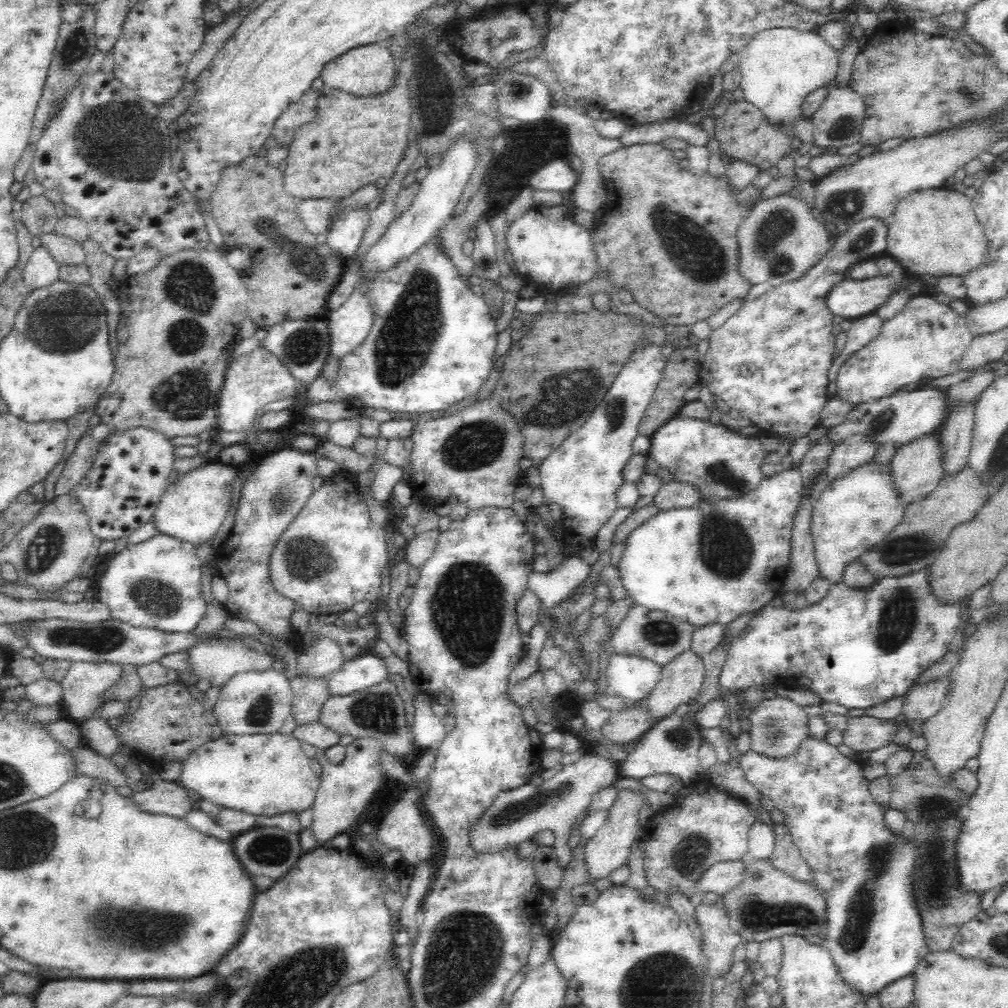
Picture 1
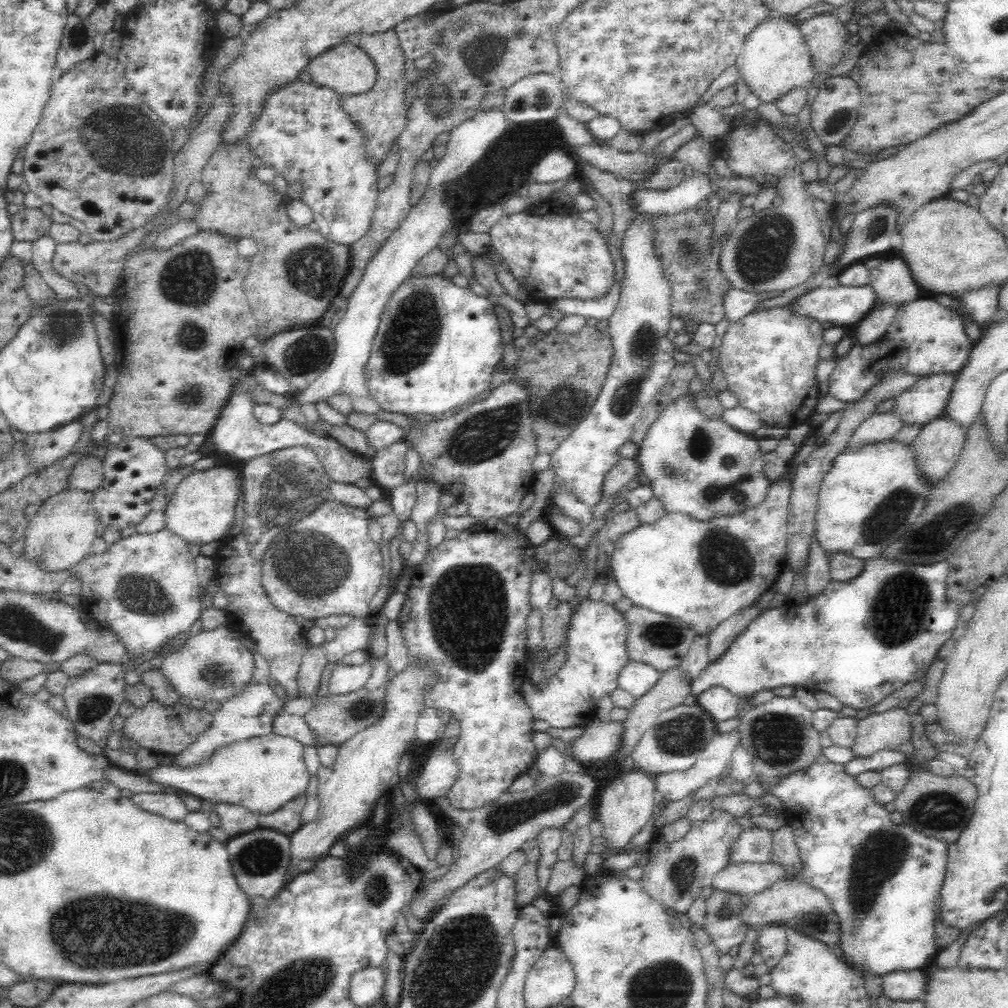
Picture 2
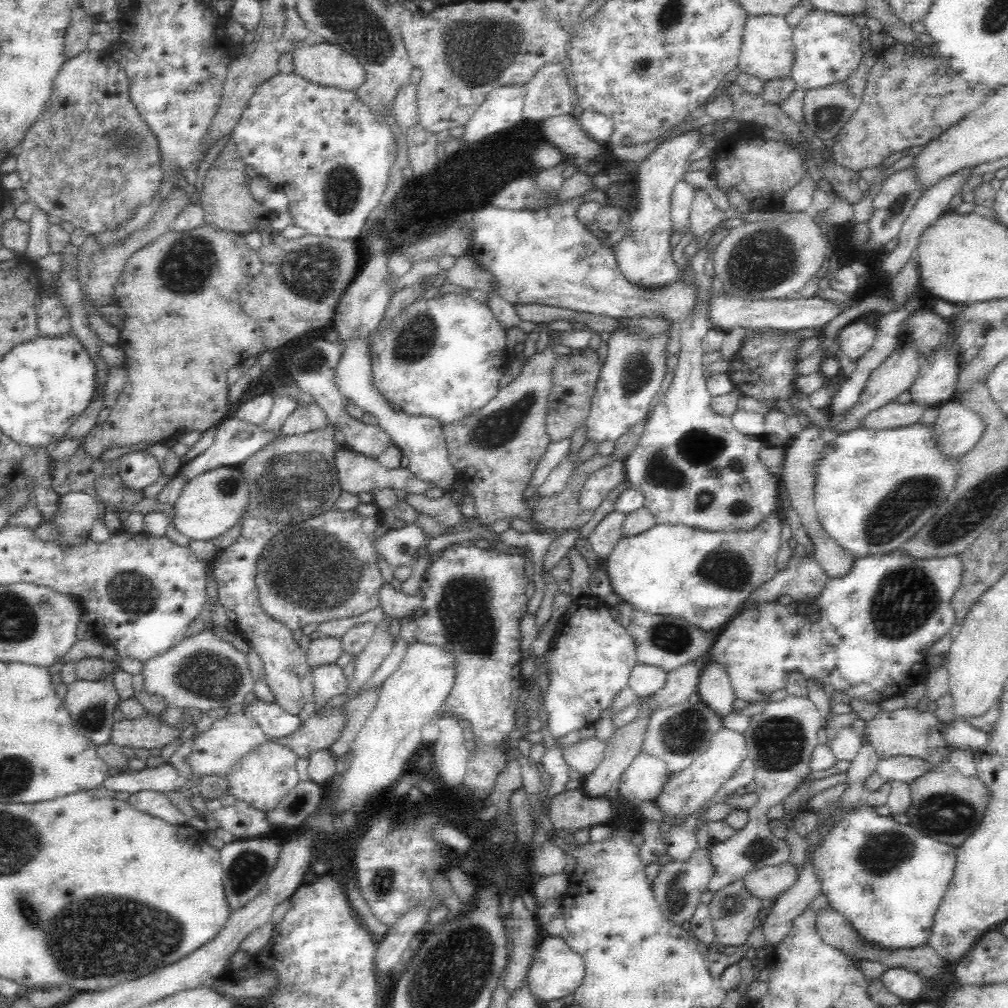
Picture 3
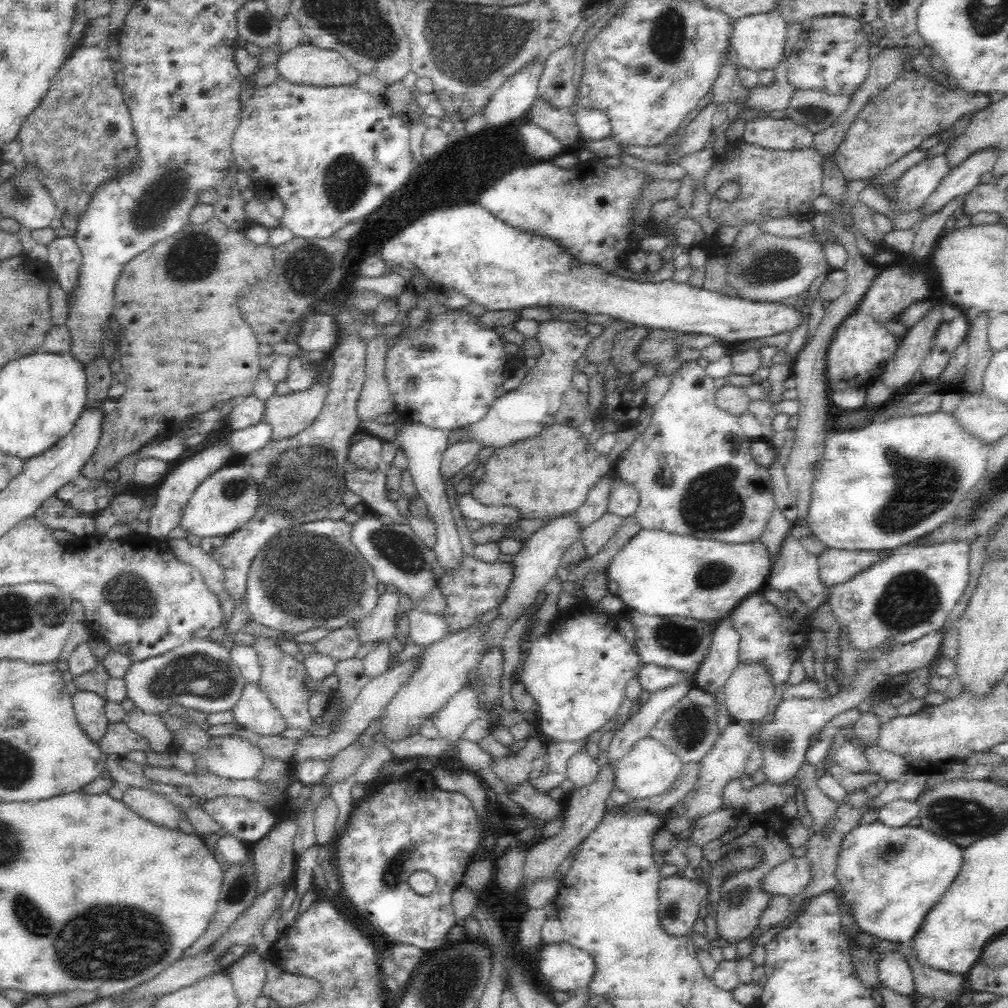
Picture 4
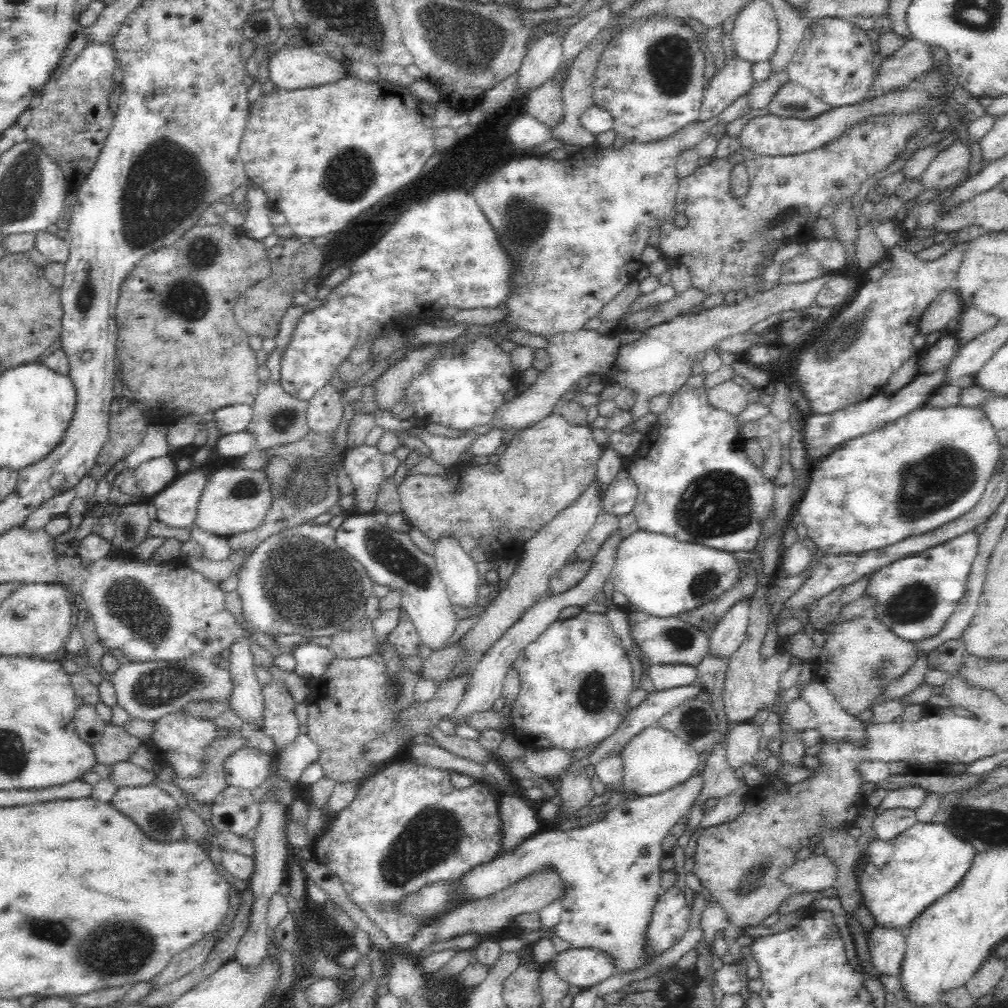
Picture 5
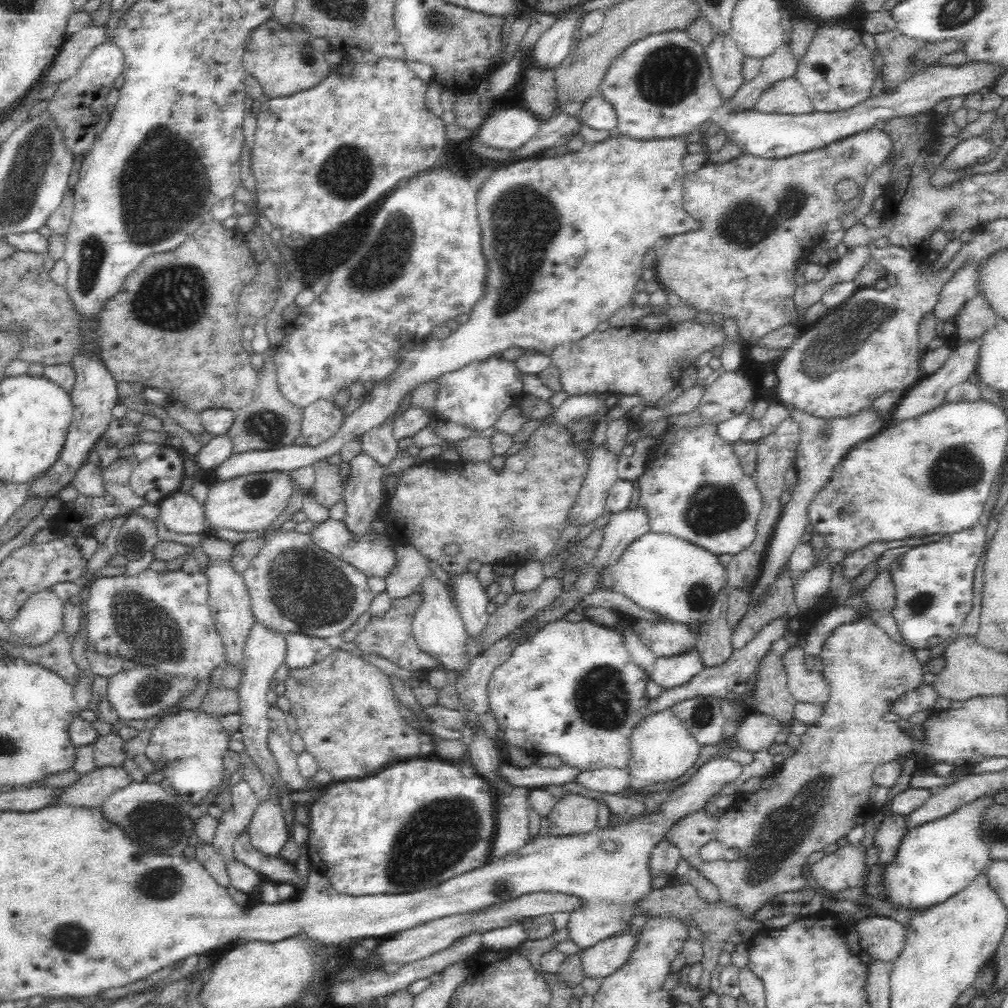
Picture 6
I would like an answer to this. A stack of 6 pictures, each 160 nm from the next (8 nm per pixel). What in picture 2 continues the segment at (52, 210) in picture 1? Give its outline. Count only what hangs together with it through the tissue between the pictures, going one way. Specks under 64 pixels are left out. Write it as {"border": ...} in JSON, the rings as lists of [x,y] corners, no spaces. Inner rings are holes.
{"border":[[[22,206],[11,215],[11,219],[12,231],[17,241],[34,241],[49,235],[53,224],[50,216],[44,214],[40,207],[25,208]]]}

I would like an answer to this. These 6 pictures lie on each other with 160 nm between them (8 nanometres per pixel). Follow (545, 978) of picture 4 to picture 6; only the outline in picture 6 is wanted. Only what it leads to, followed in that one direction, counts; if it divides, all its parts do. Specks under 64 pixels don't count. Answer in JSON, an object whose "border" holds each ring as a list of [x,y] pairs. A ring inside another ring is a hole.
{"border":[[[623,931],[585,948],[582,966],[585,976],[606,978],[616,972],[630,956],[638,940],[638,933]]]}

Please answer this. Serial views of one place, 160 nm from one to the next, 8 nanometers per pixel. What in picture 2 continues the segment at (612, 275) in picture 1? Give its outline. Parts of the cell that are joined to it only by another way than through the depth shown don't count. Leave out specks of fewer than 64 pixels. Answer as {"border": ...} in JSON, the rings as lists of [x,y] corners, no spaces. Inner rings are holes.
{"border":[[[690,124],[683,126],[673,135],[669,135],[668,138],[664,138],[662,142],[658,142],[652,150],[642,150],[642,147],[638,150],[633,151],[617,151],[603,144],[593,143],[593,144],[584,144],[582,147],[577,148],[574,152],[567,145],[566,150],[570,152],[575,158],[579,157],[582,160],[586,161],[590,165],[604,170],[604,172],[610,172],[614,178],[626,178],[630,184],[633,186],[633,190],[648,190],[648,188],[640,188],[644,182],[648,182],[654,174],[656,174],[658,166],[664,164],[666,160],[672,160],[674,152],[680,150],[683,144],[690,140],[693,136],[696,136],[697,130]],[[709,199],[702,200],[694,207],[680,209],[673,213],[652,214],[652,212],[634,210],[634,214],[630,214],[628,224],[626,224],[627,228],[630,228],[636,220],[641,220],[643,224],[649,226],[652,253],[658,258],[662,276],[664,276],[668,289],[670,289],[670,315],[680,318],[684,325],[700,325],[703,323],[716,325],[724,319],[724,300],[728,292],[733,290],[732,282],[729,276],[723,272],[721,266],[722,248],[729,234],[726,232],[725,235],[716,235],[714,216],[710,216],[710,212],[708,212]]]}

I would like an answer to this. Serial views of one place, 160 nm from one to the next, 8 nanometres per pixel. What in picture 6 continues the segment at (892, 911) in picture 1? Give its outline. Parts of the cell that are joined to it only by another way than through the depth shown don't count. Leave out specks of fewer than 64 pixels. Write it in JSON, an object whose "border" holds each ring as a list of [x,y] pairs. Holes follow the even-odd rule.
{"border":[[[982,796],[943,818],[906,831],[891,863],[882,865],[883,898],[913,912],[944,902],[968,888],[992,860],[981,834],[984,813],[996,804],[993,797]]]}

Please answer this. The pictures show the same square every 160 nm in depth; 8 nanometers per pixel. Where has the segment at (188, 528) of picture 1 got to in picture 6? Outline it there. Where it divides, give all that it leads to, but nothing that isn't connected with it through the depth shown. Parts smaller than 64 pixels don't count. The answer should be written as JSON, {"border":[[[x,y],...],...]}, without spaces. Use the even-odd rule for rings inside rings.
{"border":[[[262,471],[209,486],[203,506],[207,525],[248,533],[264,531],[286,510],[295,483],[288,472]]]}

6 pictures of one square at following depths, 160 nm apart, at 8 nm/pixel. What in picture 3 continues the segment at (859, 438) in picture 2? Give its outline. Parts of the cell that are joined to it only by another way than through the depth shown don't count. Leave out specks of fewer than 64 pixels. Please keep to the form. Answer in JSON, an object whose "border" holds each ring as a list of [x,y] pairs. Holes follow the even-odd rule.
{"border":[[[890,402],[862,420],[862,426],[870,430],[892,430],[912,426],[918,422],[924,408],[914,404]]]}

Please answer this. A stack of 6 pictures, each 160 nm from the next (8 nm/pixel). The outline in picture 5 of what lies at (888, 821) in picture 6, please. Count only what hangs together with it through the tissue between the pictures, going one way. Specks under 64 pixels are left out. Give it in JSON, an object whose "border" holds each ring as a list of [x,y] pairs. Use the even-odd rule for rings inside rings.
{"border":[[[896,808],[894,810],[881,810],[874,820],[873,830],[876,838],[888,842],[900,836],[904,830],[918,822],[915,810]]]}

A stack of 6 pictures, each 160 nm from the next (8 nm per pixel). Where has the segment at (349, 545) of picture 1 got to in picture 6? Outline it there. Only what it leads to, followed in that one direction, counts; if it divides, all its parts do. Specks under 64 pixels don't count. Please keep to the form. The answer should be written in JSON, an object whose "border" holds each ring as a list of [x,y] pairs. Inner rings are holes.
{"border":[[[282,527],[282,530],[268,534],[265,541],[265,546],[251,560],[249,567],[241,572],[247,592],[251,596],[251,611],[260,624],[283,634],[300,632],[325,639],[343,634],[359,616],[370,612],[375,594],[366,583],[367,576],[354,565],[318,548],[309,534],[297,534]]]}

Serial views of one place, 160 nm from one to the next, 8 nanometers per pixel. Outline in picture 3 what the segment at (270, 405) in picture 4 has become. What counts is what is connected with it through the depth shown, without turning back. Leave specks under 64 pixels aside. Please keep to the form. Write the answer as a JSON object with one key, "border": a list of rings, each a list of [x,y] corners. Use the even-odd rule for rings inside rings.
{"border":[[[303,405],[288,416],[281,429],[284,435],[306,434],[314,430],[324,430],[330,424],[326,413],[320,407]]]}

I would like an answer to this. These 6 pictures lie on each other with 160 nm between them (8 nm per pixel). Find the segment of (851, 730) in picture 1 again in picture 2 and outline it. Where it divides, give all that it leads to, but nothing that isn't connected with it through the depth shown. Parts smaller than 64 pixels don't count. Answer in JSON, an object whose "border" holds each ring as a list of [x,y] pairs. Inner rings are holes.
{"border":[[[896,707],[857,720],[857,736],[851,750],[862,758],[885,749],[910,756],[914,752],[911,737],[911,715],[906,709]]]}

